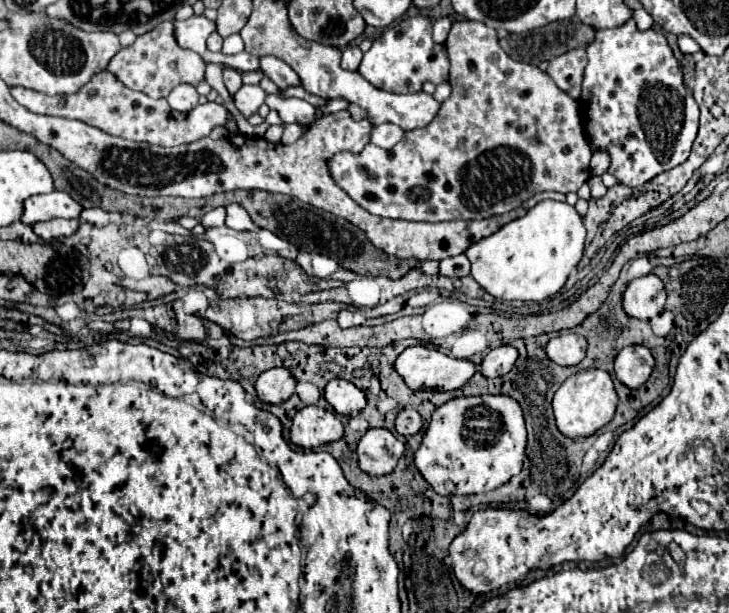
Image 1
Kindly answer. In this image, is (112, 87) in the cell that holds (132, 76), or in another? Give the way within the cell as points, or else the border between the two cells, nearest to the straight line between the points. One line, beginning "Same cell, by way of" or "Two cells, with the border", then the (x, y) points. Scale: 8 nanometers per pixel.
Two cells, with the border (106, 70), (115, 75), (129, 89), (141, 91), (141, 93), (145, 93), (145, 95), (153, 99), (167, 98)

